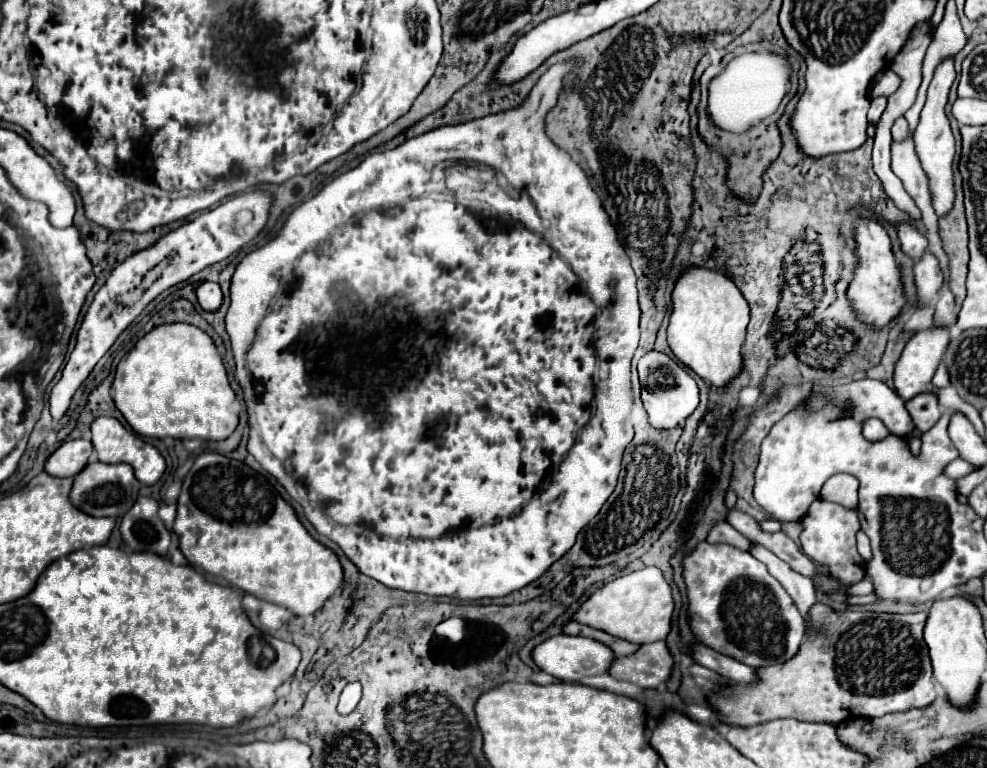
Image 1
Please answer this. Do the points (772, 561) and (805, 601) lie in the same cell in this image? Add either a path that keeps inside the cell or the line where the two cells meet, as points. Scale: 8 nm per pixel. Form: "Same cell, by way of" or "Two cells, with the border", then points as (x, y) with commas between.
Same cell, by way of (793, 577), (805, 595)

